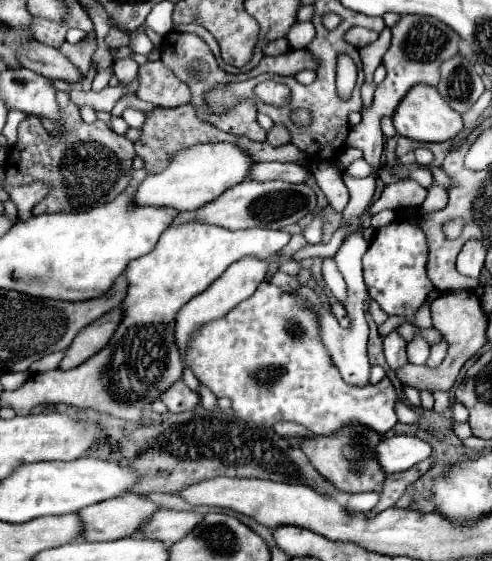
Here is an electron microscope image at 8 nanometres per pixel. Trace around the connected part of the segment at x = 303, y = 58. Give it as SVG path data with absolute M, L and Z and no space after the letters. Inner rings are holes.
M291 50L283 56L277 56L277 58L263 56L261 62L251 70L251 78L265 74L265 72L273 72L273 74L281 74L281 76L293 76L305 68L315 70L317 62L305 50Z

